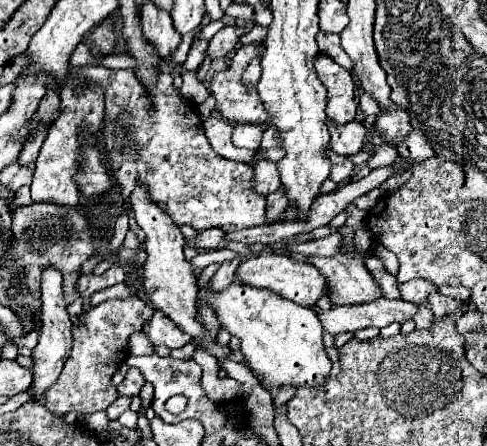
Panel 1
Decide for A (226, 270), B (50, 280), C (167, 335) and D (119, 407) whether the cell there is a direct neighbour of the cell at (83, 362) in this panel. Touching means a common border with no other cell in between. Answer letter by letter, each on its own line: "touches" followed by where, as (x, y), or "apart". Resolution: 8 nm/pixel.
A: apart
B: touches (62, 366)
C: touches (147, 320)
D: touches (111, 403)

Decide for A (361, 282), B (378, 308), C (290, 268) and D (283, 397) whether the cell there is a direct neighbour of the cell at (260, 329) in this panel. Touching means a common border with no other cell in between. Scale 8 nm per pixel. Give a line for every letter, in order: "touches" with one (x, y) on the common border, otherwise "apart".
A: apart
B: touches (317, 318)
C: touches (273, 292)
D: touches (285, 385)

